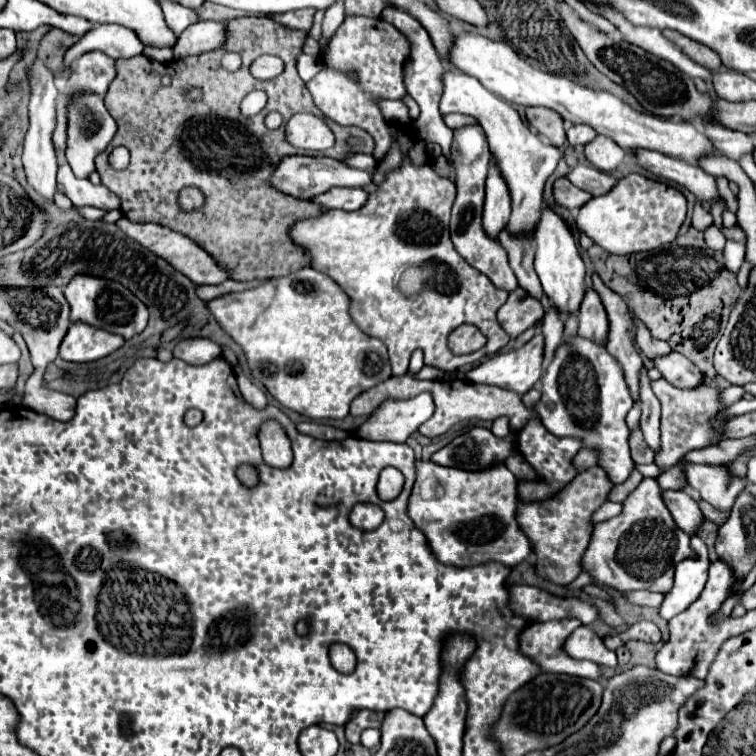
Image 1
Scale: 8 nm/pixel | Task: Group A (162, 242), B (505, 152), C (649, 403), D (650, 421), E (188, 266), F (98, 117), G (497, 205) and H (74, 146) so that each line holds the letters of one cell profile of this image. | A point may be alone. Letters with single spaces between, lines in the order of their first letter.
A E
B
C D
F H
G

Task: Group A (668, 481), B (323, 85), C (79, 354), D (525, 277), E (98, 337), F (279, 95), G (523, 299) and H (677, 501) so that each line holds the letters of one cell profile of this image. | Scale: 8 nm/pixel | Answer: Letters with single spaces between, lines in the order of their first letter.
A
B
C E
D
F
G
H

